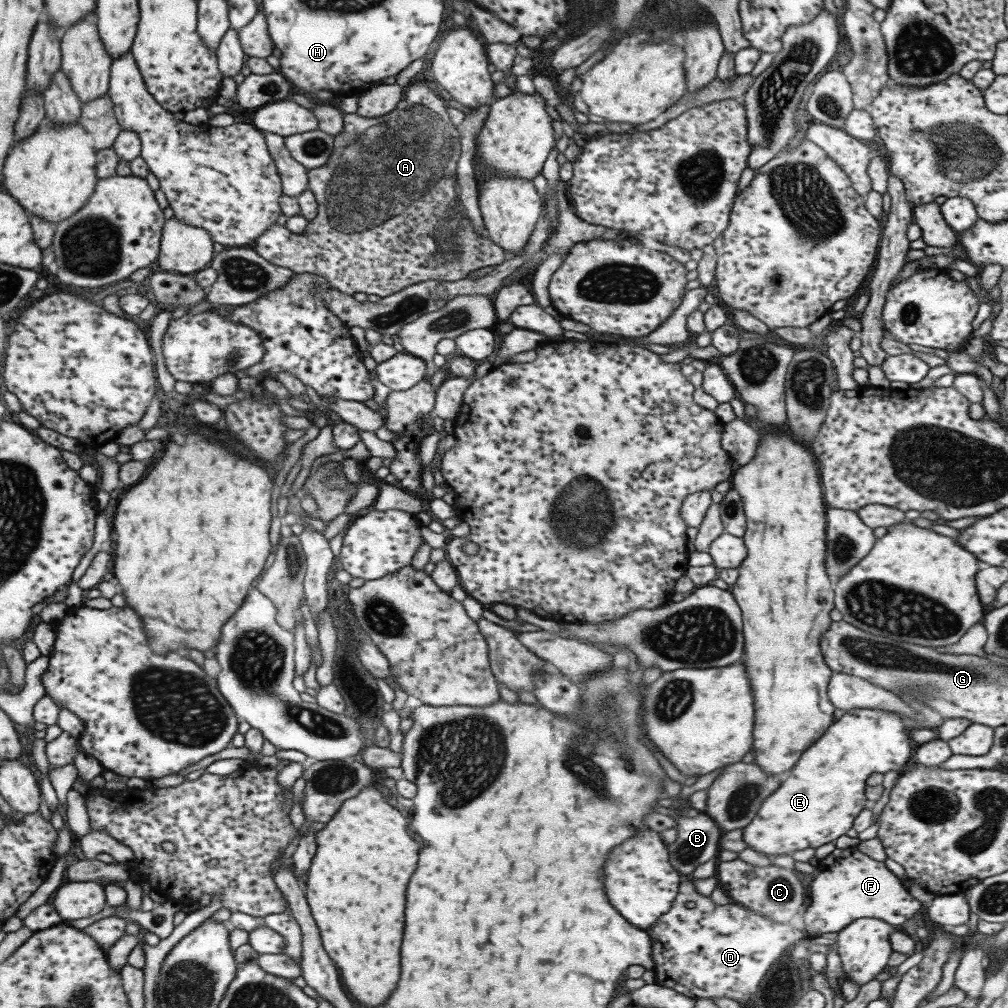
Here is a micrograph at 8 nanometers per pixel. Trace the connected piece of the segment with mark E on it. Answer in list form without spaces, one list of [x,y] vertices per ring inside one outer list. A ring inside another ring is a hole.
[[[850,708],[838,720],[834,720],[825,732],[809,747],[806,748],[786,773],[789,774],[783,782],[759,805],[757,813],[747,826],[741,830],[741,840],[747,848],[765,854],[789,855],[794,851],[835,842],[839,836],[845,835],[852,828],[854,818],[861,809],[869,804],[864,798],[865,779],[878,772],[883,774],[888,770],[899,771],[911,761],[910,729],[905,727],[898,715],[889,711],[872,708]]]

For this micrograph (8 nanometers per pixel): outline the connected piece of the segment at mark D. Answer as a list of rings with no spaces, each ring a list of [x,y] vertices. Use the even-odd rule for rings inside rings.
[[[681,877],[678,891],[671,901],[669,910],[644,930],[650,938],[652,971],[654,984],[670,988],[677,994],[687,998],[729,998],[736,1004],[747,1004],[755,994],[761,978],[766,976],[772,964],[781,958],[781,953],[793,943],[801,943],[805,933],[791,927],[787,922],[769,920],[757,911],[745,908],[735,902],[725,905],[714,904],[708,896],[695,891],[690,878]],[[685,903],[695,903],[693,908],[685,907]]]

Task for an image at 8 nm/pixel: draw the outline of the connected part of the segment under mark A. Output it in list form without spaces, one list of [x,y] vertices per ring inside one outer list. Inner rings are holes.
[[[425,81],[415,82],[410,86],[405,86],[402,92],[402,99],[395,105],[395,108],[391,112],[387,111],[387,114],[375,117],[375,118],[363,118],[356,112],[353,114],[342,113],[343,130],[341,133],[332,138],[332,151],[325,164],[312,168],[306,171],[306,177],[308,178],[307,190],[310,190],[314,194],[314,199],[317,203],[316,215],[307,221],[304,231],[299,234],[288,231],[283,225],[273,223],[269,228],[266,228],[255,240],[253,241],[253,250],[264,258],[267,262],[274,264],[278,267],[289,269],[293,273],[313,273],[318,274],[325,278],[329,283],[329,286],[336,288],[339,292],[352,296],[355,292],[363,292],[363,294],[375,294],[379,298],[389,296],[395,292],[399,292],[402,288],[411,286],[417,282],[423,281],[447,281],[453,282],[459,279],[465,279],[466,276],[473,271],[485,268],[485,266],[497,266],[505,259],[504,250],[496,245],[486,234],[478,235],[478,232],[473,231],[471,221],[465,215],[464,208],[461,203],[458,203],[458,185],[455,182],[455,162],[459,158],[459,136],[454,124],[450,121],[450,116],[446,111],[447,104],[437,94],[434,94]],[[450,206],[456,210],[458,214],[457,218],[453,218],[453,221],[458,221],[458,225],[454,230],[454,235],[450,236],[450,239],[456,244],[454,250],[454,259],[452,261],[438,261],[435,255],[432,255],[435,248],[429,249],[423,245],[424,238],[428,236],[428,230],[430,226],[438,224],[438,222],[444,222],[446,216],[448,216],[448,210]],[[369,228],[369,236],[349,236],[345,232],[361,232]]]

